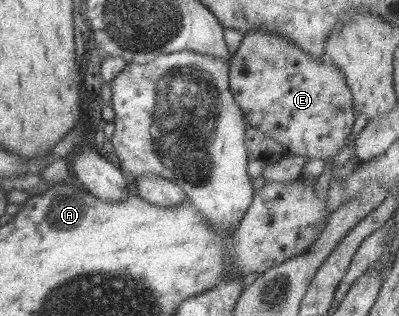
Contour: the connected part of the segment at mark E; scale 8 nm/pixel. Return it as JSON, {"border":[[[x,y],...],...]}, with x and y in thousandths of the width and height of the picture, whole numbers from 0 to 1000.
{"border":[[[627,98],[609,114],[596,155],[579,177],[574,196],[574,275],[581,288],[591,329],[607,345],[617,389],[637,408],[652,411],[669,437],[697,449],[707,465],[719,472],[729,494],[757,494],[782,500],[802,500],[817,506],[847,494],[867,456],[875,421],[882,418],[887,399],[887,326],[885,304],[872,278],[860,228],[815,177],[792,184],[774,174],[774,165],[759,161],[742,136],[729,136],[712,111],[702,114],[697,104],[679,104],[677,98]]]}

